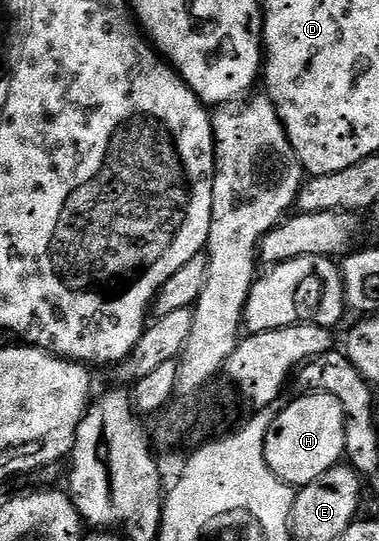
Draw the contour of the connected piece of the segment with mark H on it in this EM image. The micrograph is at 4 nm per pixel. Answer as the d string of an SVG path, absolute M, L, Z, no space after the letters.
M307 391L302 395L306 396L292 401L283 412L275 415L264 442L264 458L272 474L295 490L308 482L316 482L320 474L339 467L346 454L346 415L340 402L336 402L332 394L323 392Z

